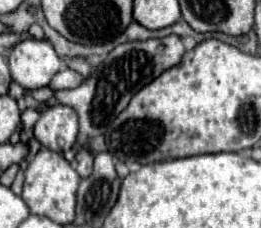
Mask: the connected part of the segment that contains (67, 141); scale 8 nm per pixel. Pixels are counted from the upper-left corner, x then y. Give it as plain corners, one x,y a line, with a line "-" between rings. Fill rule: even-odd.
57,104
41,112
35,124
35,138
49,150
67,152
75,144
79,118
69,106

